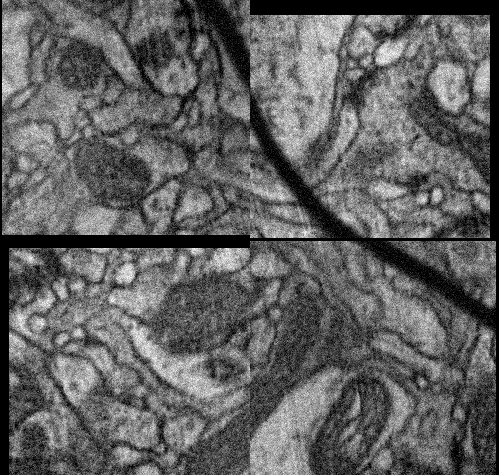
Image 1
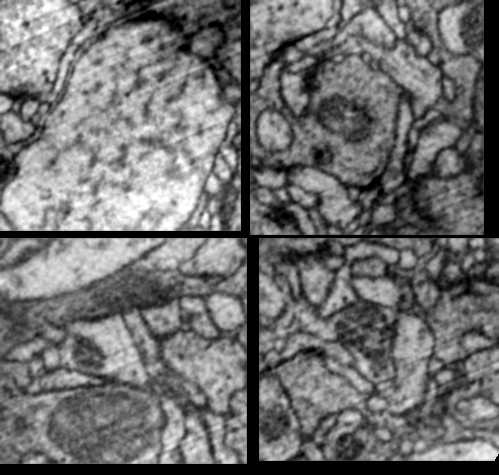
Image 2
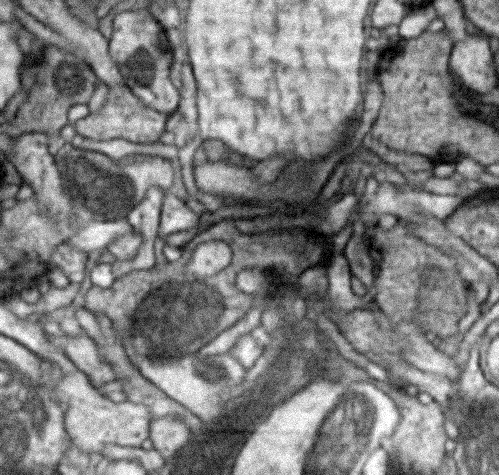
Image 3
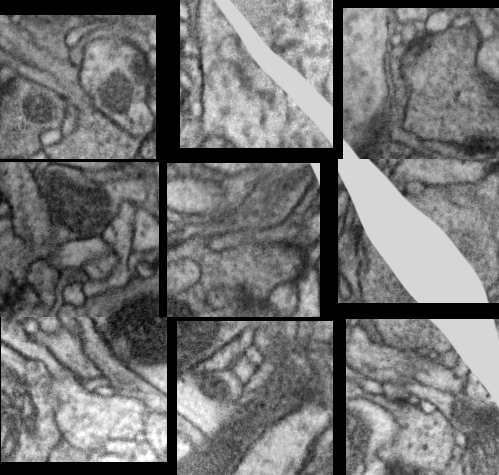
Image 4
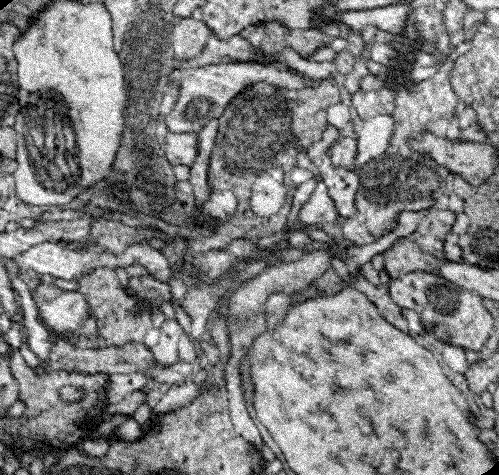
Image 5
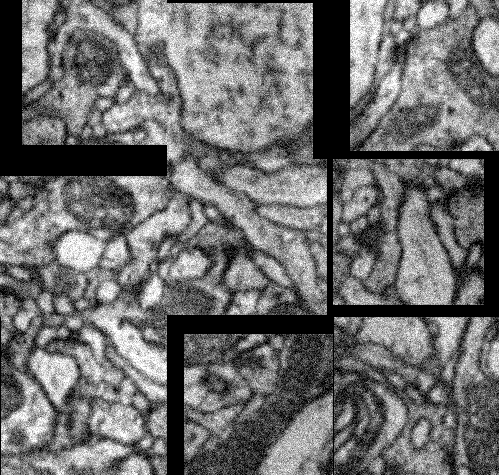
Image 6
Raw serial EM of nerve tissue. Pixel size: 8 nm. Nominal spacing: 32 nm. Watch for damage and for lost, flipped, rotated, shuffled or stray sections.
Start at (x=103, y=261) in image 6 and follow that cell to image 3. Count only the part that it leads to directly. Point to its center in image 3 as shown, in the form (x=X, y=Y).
(x=126, y=248)

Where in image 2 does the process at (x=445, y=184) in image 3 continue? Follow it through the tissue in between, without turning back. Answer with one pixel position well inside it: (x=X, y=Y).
(x=307, y=199)

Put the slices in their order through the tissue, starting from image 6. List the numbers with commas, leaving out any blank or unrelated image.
6, 1, 5, 3, 4, 2

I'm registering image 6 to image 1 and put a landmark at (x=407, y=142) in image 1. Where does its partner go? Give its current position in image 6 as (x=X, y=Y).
(x=449, y=106)

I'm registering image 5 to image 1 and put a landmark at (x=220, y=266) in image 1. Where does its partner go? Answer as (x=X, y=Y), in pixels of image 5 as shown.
(x=270, y=176)

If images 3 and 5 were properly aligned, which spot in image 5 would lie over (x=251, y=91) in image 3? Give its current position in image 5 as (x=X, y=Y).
(x=342, y=351)

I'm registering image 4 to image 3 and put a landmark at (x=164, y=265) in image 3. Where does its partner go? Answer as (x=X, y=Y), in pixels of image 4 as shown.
(x=137, y=283)

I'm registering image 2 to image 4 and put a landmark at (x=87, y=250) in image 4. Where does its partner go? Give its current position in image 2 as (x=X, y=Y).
(x=377, y=291)

